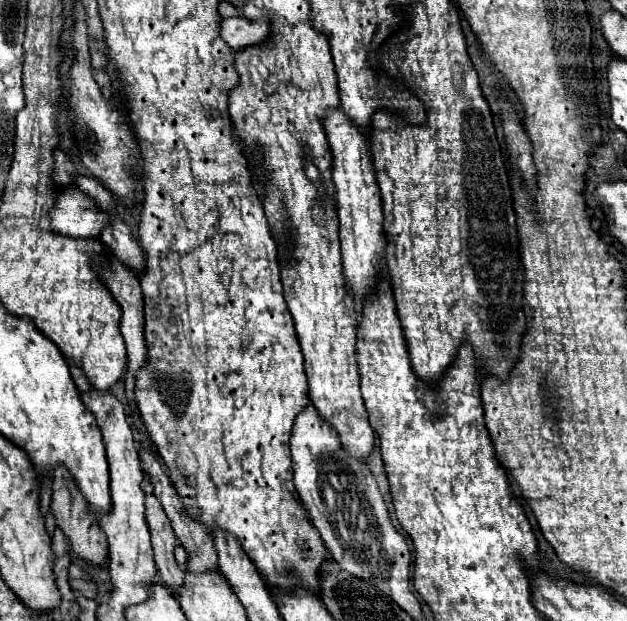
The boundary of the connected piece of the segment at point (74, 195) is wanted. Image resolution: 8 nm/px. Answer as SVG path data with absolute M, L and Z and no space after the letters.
M66 188L60 192L58 202L50 210L52 228L64 236L98 238L102 226L106 226L106 214L94 206L92 198L86 198L78 188Z

